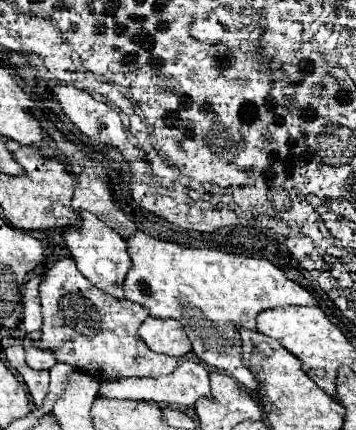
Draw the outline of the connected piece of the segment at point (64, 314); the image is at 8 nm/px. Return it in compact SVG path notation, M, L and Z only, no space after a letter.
M66 257L58 263L54 263L46 271L46 279L40 285L40 299L42 299L42 335L40 345L42 349L54 351L58 363L70 363L72 367L78 367L78 371L84 371L96 379L120 379L120 377L160 377L170 375L178 367L178 359L170 355L152 353L142 337L138 335L138 327L146 321L150 315L146 307L128 301L128 299L116 299L100 289L96 289L76 267L72 257Z

